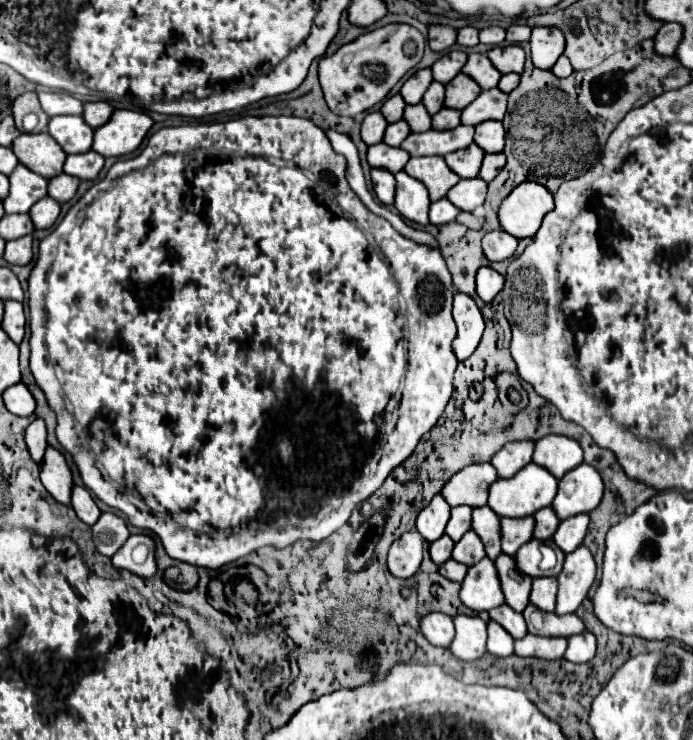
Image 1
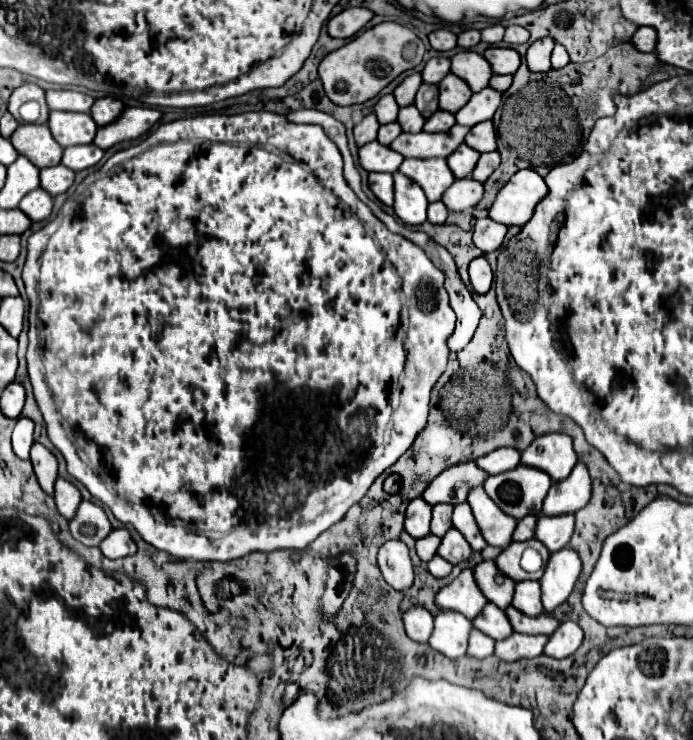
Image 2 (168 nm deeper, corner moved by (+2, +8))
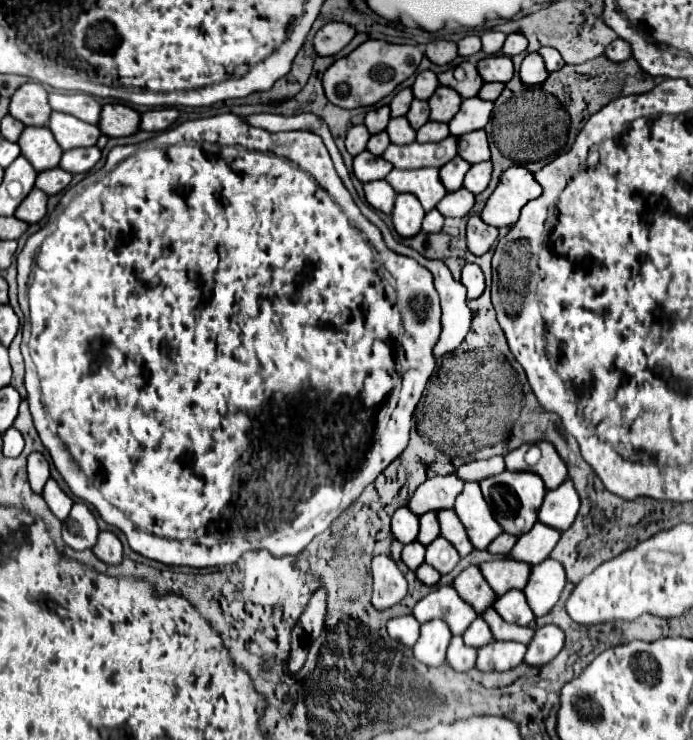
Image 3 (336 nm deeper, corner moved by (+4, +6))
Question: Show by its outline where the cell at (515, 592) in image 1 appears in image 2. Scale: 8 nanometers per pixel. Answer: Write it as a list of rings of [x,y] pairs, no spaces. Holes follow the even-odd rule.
[[[485,560],[485,562],[479,562],[475,566],[475,580],[477,580],[477,586],[481,588],[481,592],[487,596],[489,602],[497,604],[499,608],[509,608],[511,602],[513,602],[513,588],[515,588],[515,582],[509,580],[509,576],[505,576],[495,560]]]

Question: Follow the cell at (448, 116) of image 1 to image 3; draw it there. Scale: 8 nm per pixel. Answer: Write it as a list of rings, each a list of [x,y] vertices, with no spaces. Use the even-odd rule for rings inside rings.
[[[427,122],[417,130],[419,142],[441,142],[447,136],[449,136],[449,128],[447,124],[441,124],[441,122]]]

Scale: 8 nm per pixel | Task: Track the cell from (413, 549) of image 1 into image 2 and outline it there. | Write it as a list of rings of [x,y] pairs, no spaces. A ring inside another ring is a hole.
[[[389,540],[379,548],[379,568],[395,590],[407,590],[413,584],[413,562],[407,544],[401,540]]]

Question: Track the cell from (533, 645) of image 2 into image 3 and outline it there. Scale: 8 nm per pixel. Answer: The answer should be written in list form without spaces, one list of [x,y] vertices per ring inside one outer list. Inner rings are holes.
[[[489,642],[477,650],[477,668],[481,672],[505,672],[523,662],[527,646],[519,642]]]

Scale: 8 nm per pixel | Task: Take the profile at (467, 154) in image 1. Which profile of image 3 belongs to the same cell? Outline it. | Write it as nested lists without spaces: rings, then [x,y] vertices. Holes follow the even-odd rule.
[[[455,156],[451,162],[447,162],[439,170],[439,178],[441,178],[443,186],[447,188],[447,192],[455,192],[455,190],[459,190],[463,186],[463,178],[465,178],[469,168],[471,168],[471,164],[463,162],[463,158]]]

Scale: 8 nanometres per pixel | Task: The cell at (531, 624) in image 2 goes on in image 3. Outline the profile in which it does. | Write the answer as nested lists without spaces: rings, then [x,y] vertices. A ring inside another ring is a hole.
[[[487,608],[481,618],[491,626],[491,634],[493,640],[501,640],[501,642],[521,642],[527,644],[535,630],[529,626],[515,626],[515,624],[507,624],[503,618],[499,618],[499,614],[493,608]]]

